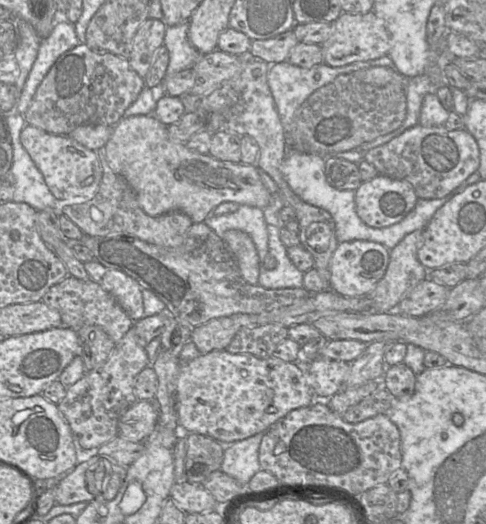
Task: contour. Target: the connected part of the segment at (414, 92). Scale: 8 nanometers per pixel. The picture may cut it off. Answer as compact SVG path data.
M425 73L409 78L406 93L407 114L402 125L393 132L380 136L373 141L364 143L352 151L367 152L390 142L394 138L402 135L406 130L418 125L422 101L427 93L435 93L435 89Z

